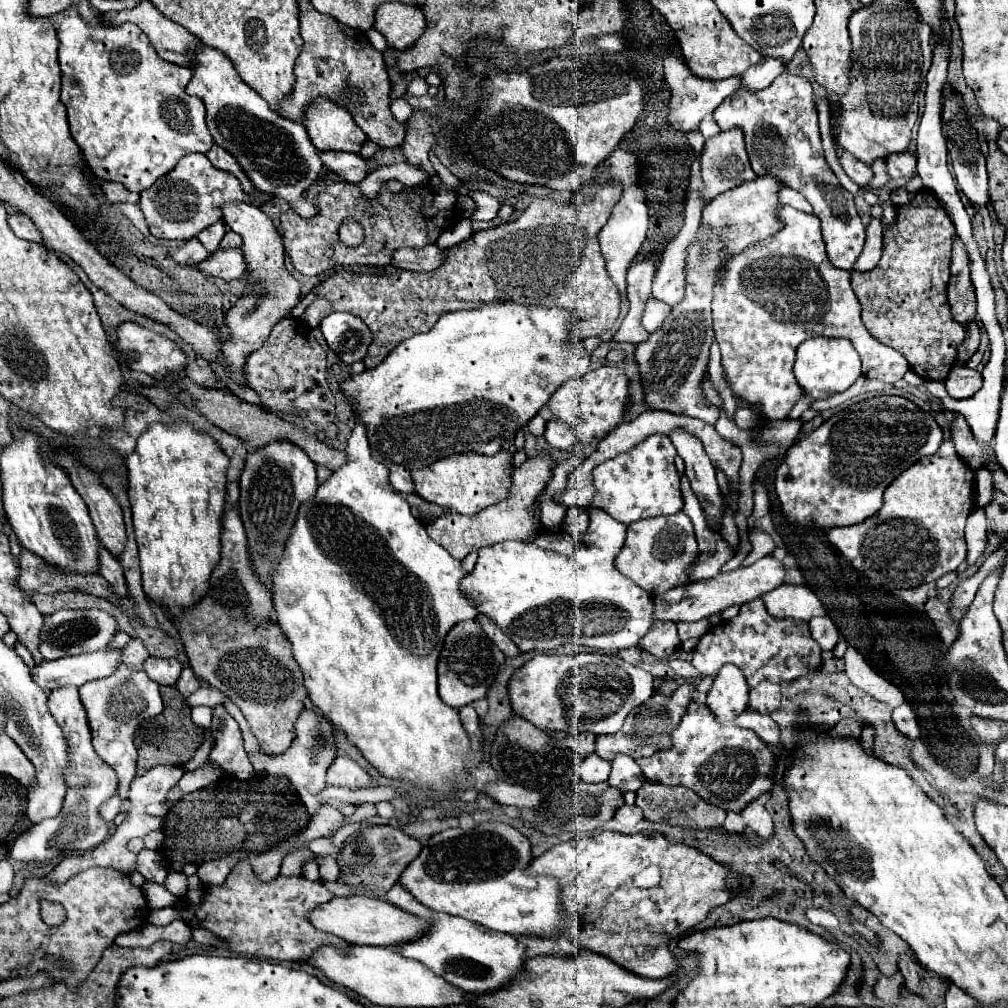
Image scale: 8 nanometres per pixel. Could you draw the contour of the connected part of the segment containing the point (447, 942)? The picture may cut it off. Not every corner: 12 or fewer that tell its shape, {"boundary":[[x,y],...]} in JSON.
{"boundary":[[394,884],[386,902],[428,920],[398,944],[466,994],[522,972],[524,946],[466,918],[434,912]]}

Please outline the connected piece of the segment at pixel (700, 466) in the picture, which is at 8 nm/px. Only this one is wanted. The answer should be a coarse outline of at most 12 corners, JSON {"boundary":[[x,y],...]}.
{"boundary":[[674,430],[686,478],[718,532],[724,496],[702,444]]}

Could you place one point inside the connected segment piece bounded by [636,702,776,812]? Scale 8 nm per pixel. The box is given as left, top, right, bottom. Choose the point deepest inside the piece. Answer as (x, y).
(729, 767)

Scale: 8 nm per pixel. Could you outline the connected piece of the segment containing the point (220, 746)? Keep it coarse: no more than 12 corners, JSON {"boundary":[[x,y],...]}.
{"boundary":[[214,708],[218,742],[208,764],[240,780],[252,776],[238,722]]}

